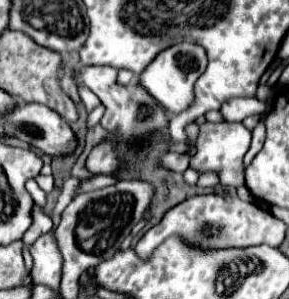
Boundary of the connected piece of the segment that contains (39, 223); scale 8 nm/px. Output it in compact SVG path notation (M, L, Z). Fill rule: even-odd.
M34 207L34 223L30 225L30 229L24 233L24 237L22 237L22 241L24 241L24 245L26 247L30 247L40 235L44 235L44 233L48 233L50 229L52 229L52 219L42 211L42 207Z

